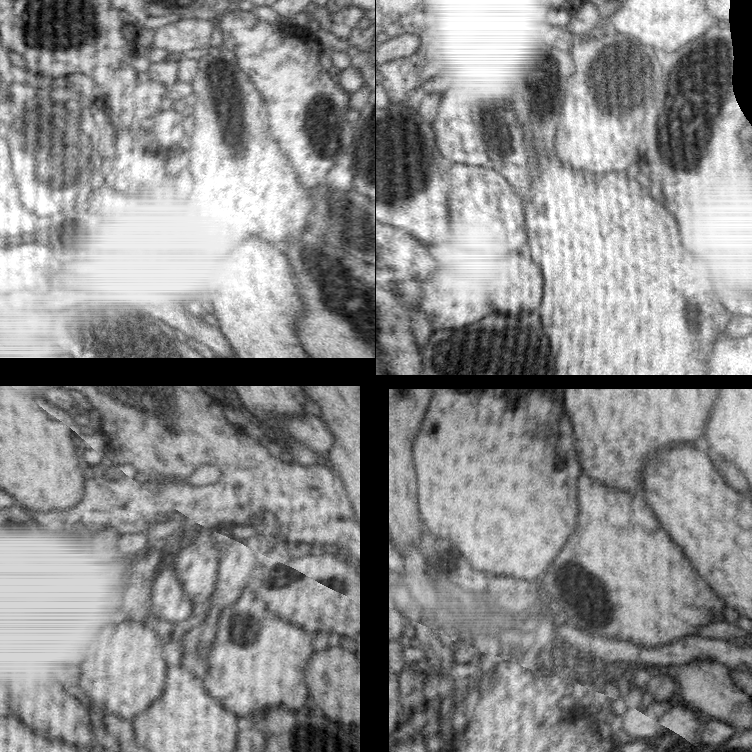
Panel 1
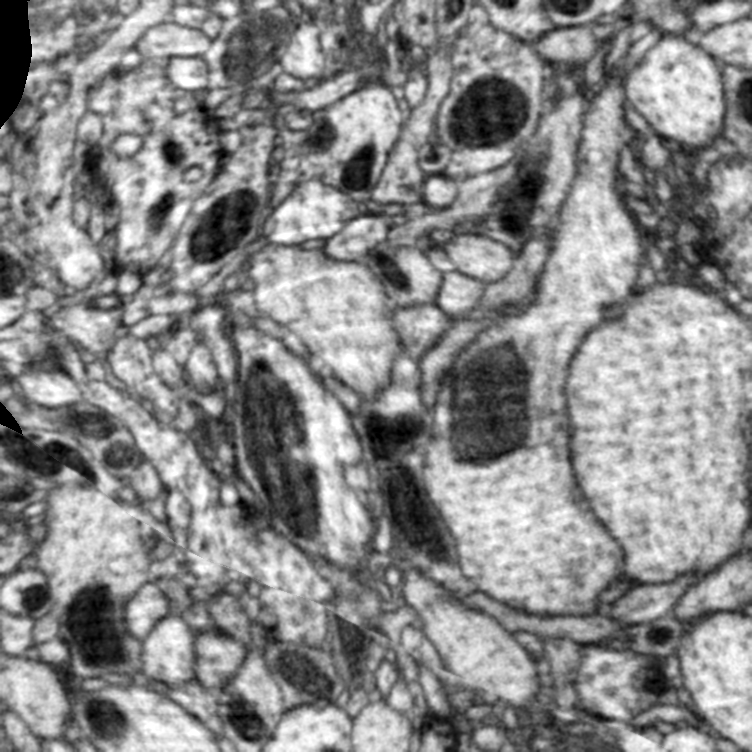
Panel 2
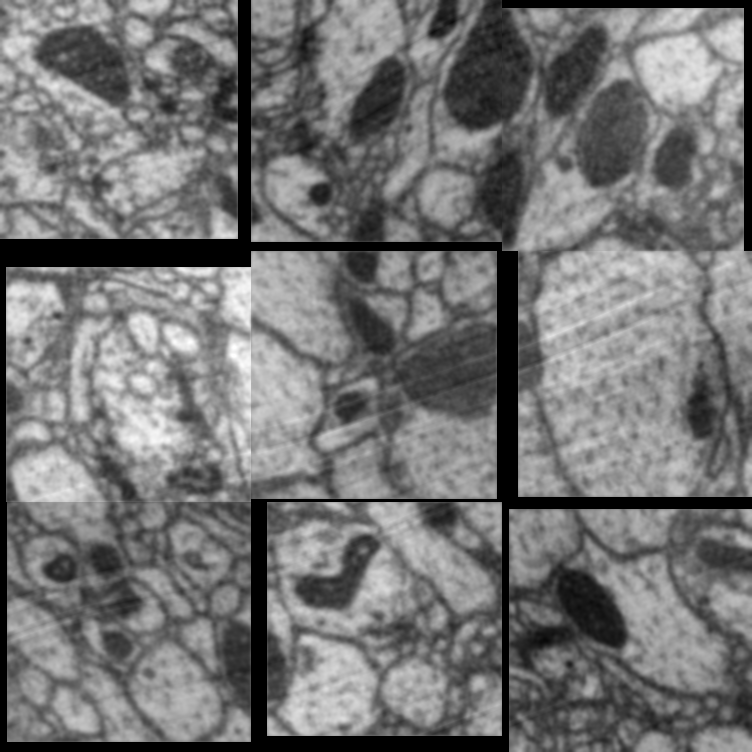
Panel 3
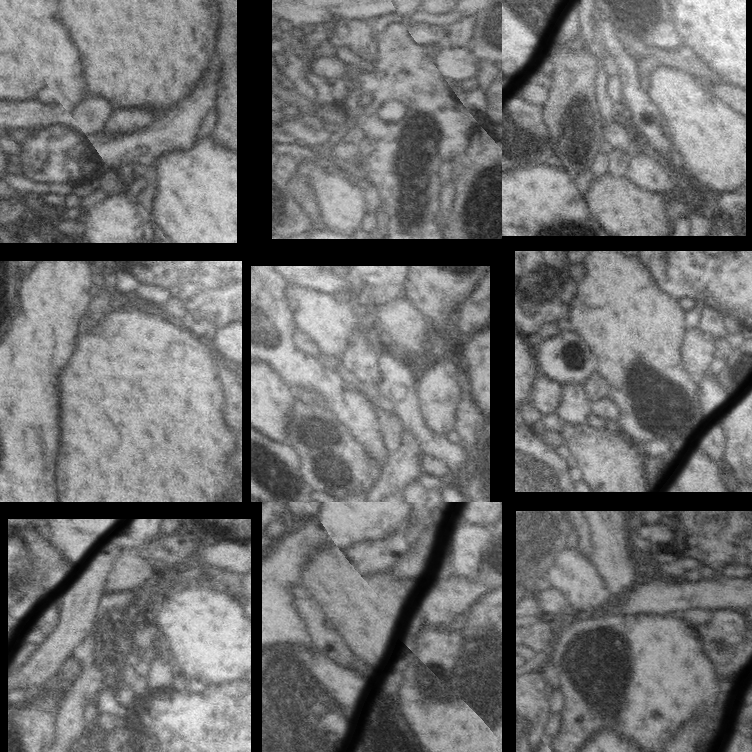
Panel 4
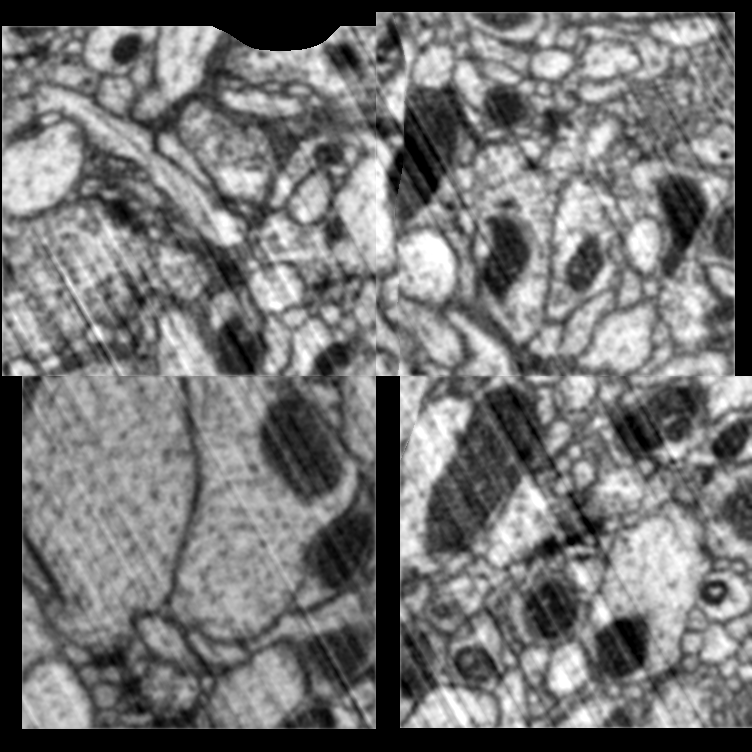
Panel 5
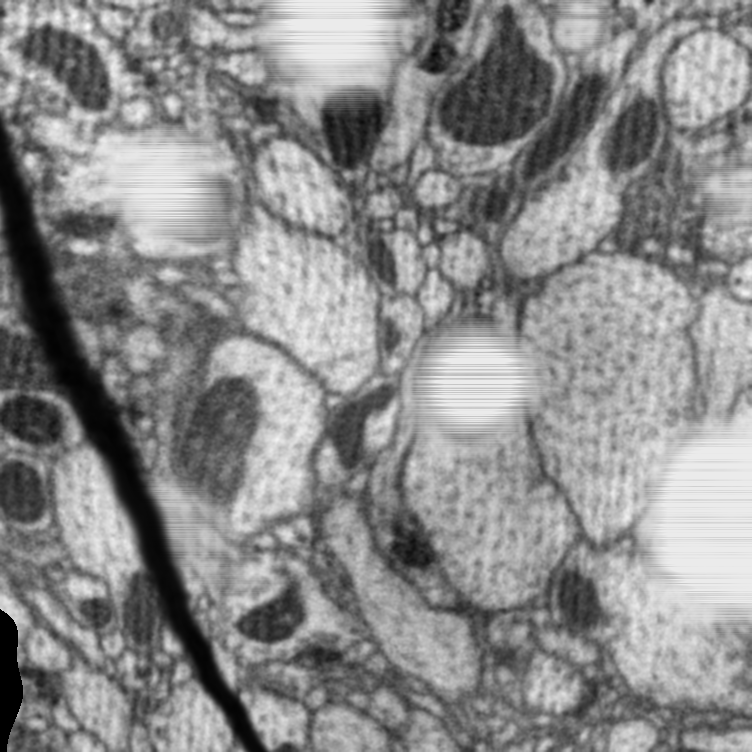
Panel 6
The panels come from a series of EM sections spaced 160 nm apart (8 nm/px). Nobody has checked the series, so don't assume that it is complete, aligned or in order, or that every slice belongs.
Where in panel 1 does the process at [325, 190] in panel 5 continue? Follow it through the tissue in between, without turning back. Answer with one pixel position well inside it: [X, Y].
[489, 214]

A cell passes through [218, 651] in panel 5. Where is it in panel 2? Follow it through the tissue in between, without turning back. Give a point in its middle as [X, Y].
[646, 603]

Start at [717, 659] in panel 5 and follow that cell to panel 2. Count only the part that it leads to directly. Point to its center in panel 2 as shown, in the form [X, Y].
[15, 631]

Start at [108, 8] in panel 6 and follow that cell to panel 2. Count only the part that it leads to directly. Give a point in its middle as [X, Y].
[190, 74]

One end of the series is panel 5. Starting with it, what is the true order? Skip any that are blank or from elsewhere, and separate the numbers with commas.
5, 4, 2, 6, 3, 1

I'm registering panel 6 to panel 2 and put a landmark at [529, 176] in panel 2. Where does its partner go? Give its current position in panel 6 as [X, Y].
[529, 169]

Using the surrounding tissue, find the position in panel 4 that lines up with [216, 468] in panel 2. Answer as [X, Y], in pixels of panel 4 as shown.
[435, 481]

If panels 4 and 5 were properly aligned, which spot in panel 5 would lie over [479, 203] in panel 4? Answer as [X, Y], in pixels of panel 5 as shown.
[526, 220]

